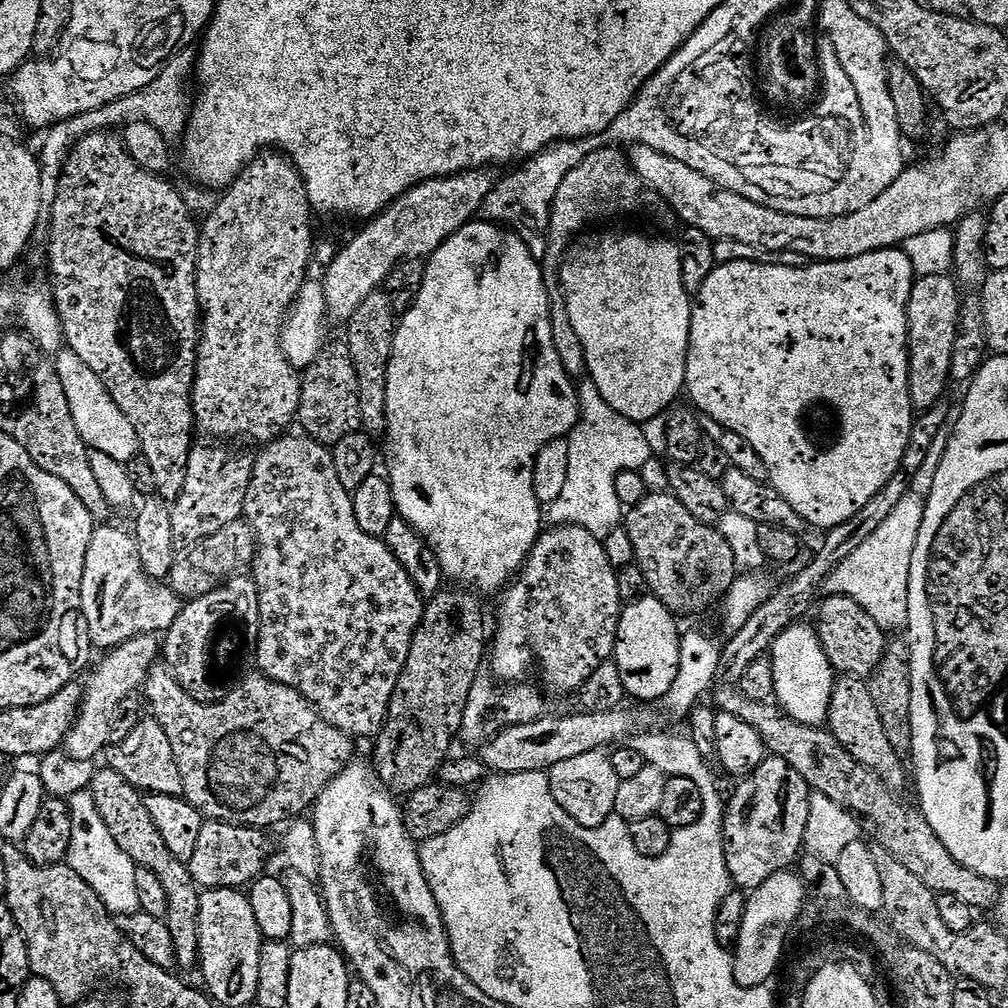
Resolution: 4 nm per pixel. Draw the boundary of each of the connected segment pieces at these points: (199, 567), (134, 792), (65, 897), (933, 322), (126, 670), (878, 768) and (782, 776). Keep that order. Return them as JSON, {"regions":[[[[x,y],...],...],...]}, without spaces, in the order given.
{"regions":[[[[241,518],[230,522],[230,526],[222,526],[218,534],[210,534],[210,538],[187,549],[172,568],[170,587],[185,601],[197,600],[200,596],[210,594],[215,588],[221,588],[233,576],[248,570],[244,568],[251,569],[255,559],[256,536],[248,521]]],[[[104,766],[103,769],[101,767],[94,772],[90,791],[96,799],[98,812],[106,822],[107,829],[114,836],[114,841],[130,856],[137,868],[150,870],[150,874],[155,874],[166,889],[166,923],[174,942],[177,961],[199,961],[201,889],[196,887],[187,863],[174,858],[174,853],[166,846],[162,834],[158,834],[158,826],[154,826],[150,813],[146,811],[141,791],[109,766]]],[[[16,846],[11,858],[6,859],[6,888],[8,895],[6,903],[17,929],[24,935],[27,945],[27,967],[32,976],[40,976],[54,990],[58,990],[61,1000],[65,1005],[76,1006],[80,1001],[88,999],[92,988],[99,982],[98,974],[98,948],[103,950],[119,949],[119,929],[116,928],[113,914],[108,911],[98,896],[86,881],[68,866],[61,862],[52,865],[36,865],[34,861],[25,859],[23,847]]],[[[948,274],[921,276],[912,285],[908,303],[908,373],[913,409],[935,408],[944,387],[950,384],[952,350],[958,335],[956,288],[957,281]]],[[[144,634],[129,639],[106,654],[92,678],[85,683],[80,713],[64,743],[66,753],[74,759],[93,761],[100,752],[117,747],[131,736],[142,718],[137,706],[127,701],[143,689],[148,673],[157,665],[161,652],[159,637]]],[[[855,676],[837,679],[826,727],[855,760],[862,762],[862,766],[866,766],[874,774],[878,774],[878,778],[882,778],[885,788],[900,790],[904,784],[905,761],[894,750],[894,746],[890,746],[886,726],[882,726],[878,706],[874,706],[872,689],[863,679]]],[[[769,755],[758,766],[758,770],[751,772],[749,776],[739,781],[736,793],[726,804],[724,814],[724,853],[726,854],[726,866],[734,873],[735,887],[751,890],[762,886],[770,878],[774,878],[776,872],[787,872],[797,863],[804,845],[804,835],[807,830],[807,819],[810,818],[812,789],[794,770],[794,766],[786,766],[782,758]]]]}

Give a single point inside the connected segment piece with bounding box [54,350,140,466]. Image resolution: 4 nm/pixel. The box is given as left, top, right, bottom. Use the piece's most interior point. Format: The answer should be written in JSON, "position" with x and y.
{"position":[104,428]}

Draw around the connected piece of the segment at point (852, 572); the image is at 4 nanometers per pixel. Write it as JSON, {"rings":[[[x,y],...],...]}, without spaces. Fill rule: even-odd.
{"rings":[[[911,494],[904,497],[885,524],[879,526],[854,554],[850,554],[830,574],[826,585],[831,595],[845,596],[858,602],[858,606],[862,606],[862,610],[866,610],[866,614],[870,614],[870,618],[874,618],[874,622],[878,622],[878,626],[888,634],[899,633],[896,632],[899,628],[901,631],[908,626],[910,566],[914,558],[914,546],[922,530],[925,505],[925,501],[916,496]]]}

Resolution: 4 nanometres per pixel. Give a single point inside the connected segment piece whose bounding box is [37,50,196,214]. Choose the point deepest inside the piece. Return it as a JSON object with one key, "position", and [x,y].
{"position":[164,104]}

